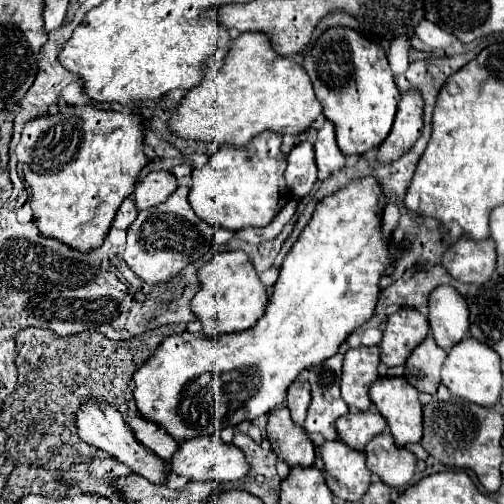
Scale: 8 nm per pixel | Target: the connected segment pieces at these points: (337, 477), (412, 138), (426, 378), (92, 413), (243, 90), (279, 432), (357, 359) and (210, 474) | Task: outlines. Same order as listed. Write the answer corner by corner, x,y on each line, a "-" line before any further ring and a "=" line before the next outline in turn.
340,440
324,442
320,448
324,460
324,474
332,494
338,500
356,502
370,486
370,470
366,468
364,452
352,450
=
408,92
402,96
396,112
394,126
388,138
380,144
376,160
382,164
396,162
414,142
420,138
422,132
422,98
416,92
=
428,336
420,346
414,348
410,358
406,360
404,378
420,392
436,394
442,382
440,370
444,360
446,360
446,352
436,346
432,336
=
86,402
76,418
78,424
78,434
84,442
88,442
90,446
108,452
112,458
116,458
118,462
122,462
124,466
128,466
134,474
144,476
146,480
154,482
154,484
166,484
168,472
166,472
166,462
162,458
158,458
156,454
146,452
146,448
134,438
132,430
128,428
128,424
122,420
122,416
110,408
104,402
=
244,32
234,38
224,64
218,70
216,64
210,66
204,80
186,92
170,120
170,128
182,138
242,148
264,130
298,136
306,132
320,114
322,106
314,96
304,66
288,56
280,56
268,34
=
280,406
268,414
268,442
280,460
290,468
308,468
314,464
314,444
308,440
304,428
290,420
290,410
=
360,346
346,352
342,370
342,400
350,408
366,412
372,406
368,398
368,388
372,382
378,380
378,364
378,346
=
202,436
180,444
178,452
170,460
170,470
178,476
186,476
188,480
196,480
196,482
208,482
208,480
238,482
246,478
246,474
250,472
250,466
242,450
236,448
234,444
224,444
218,436

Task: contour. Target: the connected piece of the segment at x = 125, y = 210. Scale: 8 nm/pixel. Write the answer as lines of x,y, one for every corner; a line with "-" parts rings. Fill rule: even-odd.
126,198
126,200
122,202
122,206
118,208
118,212
116,212
116,218
114,218
112,226
126,230
126,228
136,220
136,216
138,216
138,210
136,210
134,202
132,202
130,198

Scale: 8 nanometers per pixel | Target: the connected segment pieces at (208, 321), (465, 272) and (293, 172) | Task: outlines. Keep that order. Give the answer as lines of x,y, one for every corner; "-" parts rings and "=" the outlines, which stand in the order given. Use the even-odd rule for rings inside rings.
242,250
236,252
218,252
208,264
198,270
200,292
192,298
192,312
204,326
204,334
208,338
216,338
222,334
234,334
252,328
266,310
268,290
260,282
252,262
=
462,236
442,258
446,270
460,282
482,286
488,282
496,270
496,250
494,240
474,242
=
300,142
288,154
288,168
286,168
286,184
294,196
304,198
314,182
316,182
316,164
314,164
314,148
310,142

